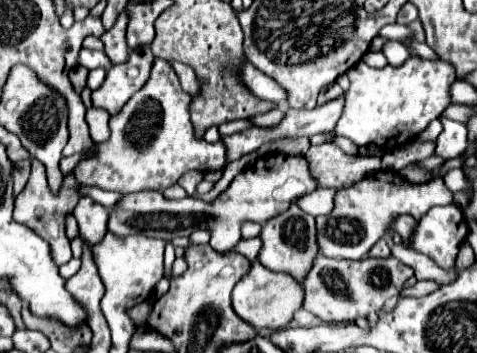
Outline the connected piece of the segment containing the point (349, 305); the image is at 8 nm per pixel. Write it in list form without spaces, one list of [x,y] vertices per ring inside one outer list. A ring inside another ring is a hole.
[[[317,256],[317,262],[313,262],[313,266],[309,268],[309,274],[305,276],[305,282],[303,282],[303,286],[305,286],[303,308],[313,312],[317,318],[321,318],[325,322],[353,322],[355,318],[365,318],[373,312],[379,312],[389,298],[393,298],[401,292],[405,280],[411,276],[413,276],[413,268],[399,262],[393,256],[361,258],[361,260],[331,260],[331,258]]]

